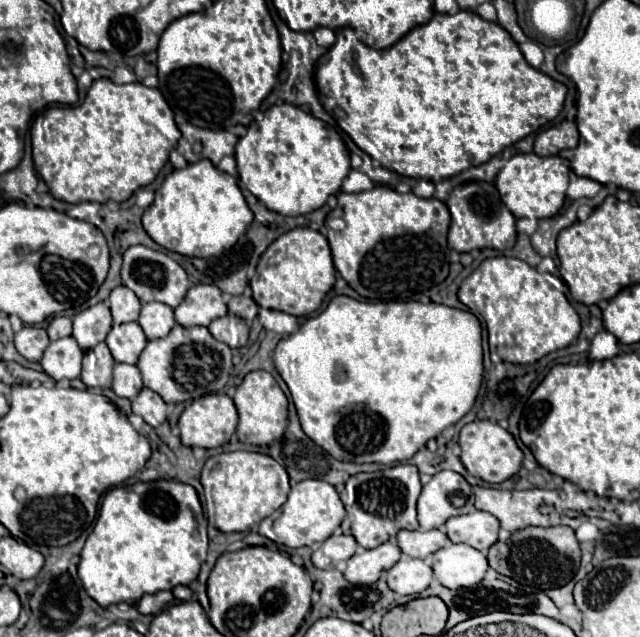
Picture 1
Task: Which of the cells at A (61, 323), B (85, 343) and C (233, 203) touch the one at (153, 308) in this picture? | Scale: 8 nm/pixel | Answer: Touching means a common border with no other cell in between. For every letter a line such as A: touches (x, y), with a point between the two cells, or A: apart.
A: apart
B: apart
C: apart

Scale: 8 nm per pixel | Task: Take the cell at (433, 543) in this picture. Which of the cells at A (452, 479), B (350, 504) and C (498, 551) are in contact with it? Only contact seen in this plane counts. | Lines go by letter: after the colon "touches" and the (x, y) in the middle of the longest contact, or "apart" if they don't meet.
A: touches (432, 529)
B: touches (405, 529)
C: apart

